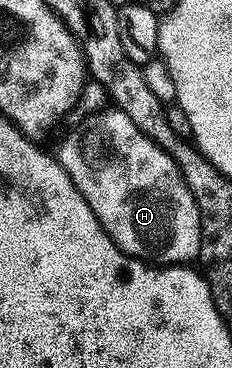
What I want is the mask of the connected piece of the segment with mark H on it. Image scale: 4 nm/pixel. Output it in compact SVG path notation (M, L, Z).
M109 109L109 111L100 111L97 115L92 115L89 119L82 120L81 123L61 141L58 158L62 169L66 169L70 181L74 181L78 193L82 193L82 197L86 197L86 205L90 205L90 209L94 209L94 217L98 217L102 229L106 229L106 233L111 237L112 242L115 243L117 247L121 247L127 255L132 255L135 259L143 259L153 265L188 265L199 256L200 210L194 201L194 197L190 193L190 189L186 185L186 181L182 177L182 173L178 169L178 165L159 145L154 141L150 141L150 137L146 137L146 133L142 133L142 129L138 129L138 125L134 125L134 121L130 121L130 117L126 117L126 113Z

